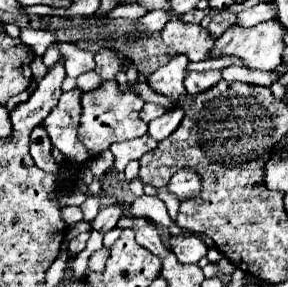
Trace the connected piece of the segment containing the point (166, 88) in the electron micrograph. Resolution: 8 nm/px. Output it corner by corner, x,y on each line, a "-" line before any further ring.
174,55
166,65
156,69
148,77
148,83
150,83
152,91
162,93
176,103
178,97
184,95
182,81
188,75
188,63
190,63
190,59
186,55

